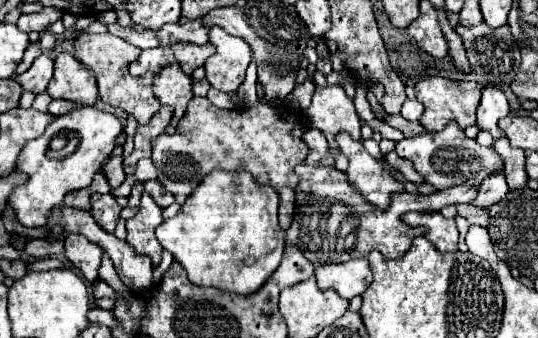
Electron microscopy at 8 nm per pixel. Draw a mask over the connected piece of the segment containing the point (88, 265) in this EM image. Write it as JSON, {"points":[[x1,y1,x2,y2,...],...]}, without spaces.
{"points":[[71,234,65,238,65,256,83,272,83,276,93,282,97,278,97,270,101,266,103,250,89,242,81,234]]}

